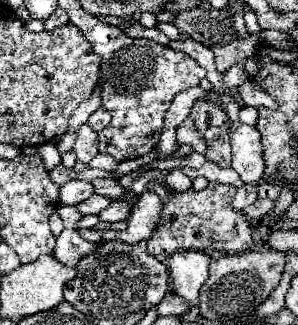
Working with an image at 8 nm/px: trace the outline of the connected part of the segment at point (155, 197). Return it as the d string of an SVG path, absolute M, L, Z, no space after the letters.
M150 187L142 193L138 203L132 207L132 219L126 231L114 233L113 230L103 230L103 241L122 241L128 245L138 245L144 239L150 239L156 227L162 225L162 207L164 201L158 193L154 193Z

